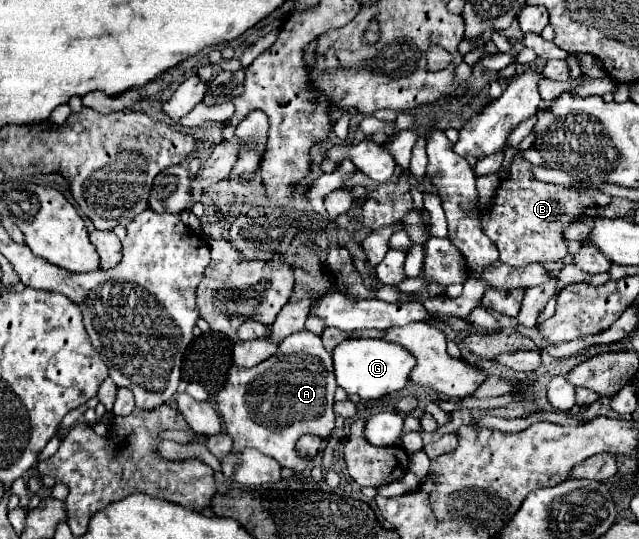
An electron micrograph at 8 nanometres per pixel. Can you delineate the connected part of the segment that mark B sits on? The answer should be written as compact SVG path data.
M516 153L506 179L498 185L494 199L486 211L478 213L482 231L494 241L500 249L498 263L510 267L524 267L528 263L546 263L546 261L562 261L568 253L568 243L564 239L564 231L580 221L586 209L598 207L592 195L564 187L542 183L534 177L532 165Z

